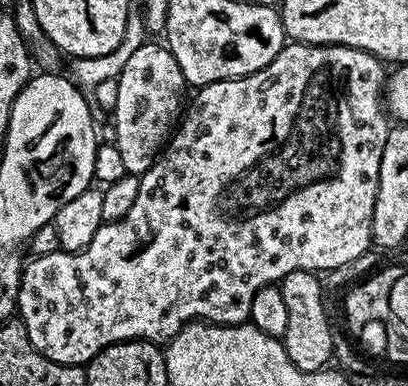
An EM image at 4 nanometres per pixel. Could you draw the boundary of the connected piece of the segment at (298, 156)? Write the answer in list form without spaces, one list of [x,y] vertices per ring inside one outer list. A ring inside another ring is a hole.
[[[300,43],[286,44],[284,49],[267,63],[259,71],[255,71],[246,77],[236,77],[230,81],[216,81],[210,85],[202,85],[196,90],[193,101],[197,105],[188,106],[187,112],[180,118],[175,132],[169,137],[167,144],[161,149],[153,166],[140,176],[139,195],[135,195],[135,203],[127,215],[118,221],[107,221],[101,224],[95,231],[91,243],[87,243],[85,249],[80,249],[78,253],[66,253],[58,251],[48,253],[42,257],[34,256],[33,262],[26,264],[21,270],[21,282],[19,283],[19,299],[17,300],[17,313],[22,325],[25,326],[27,335],[31,339],[33,346],[47,359],[55,363],[64,365],[88,365],[99,351],[111,347],[120,341],[152,341],[154,343],[168,343],[174,335],[190,323],[212,323],[214,325],[244,325],[249,321],[249,312],[251,311],[251,299],[255,299],[255,291],[259,291],[265,285],[277,285],[291,271],[307,269],[310,271],[322,271],[321,269],[341,269],[344,265],[349,265],[352,261],[357,261],[373,245],[373,232],[371,231],[371,219],[375,211],[375,195],[379,191],[379,163],[383,163],[383,147],[387,144],[387,135],[391,128],[390,118],[387,116],[387,110],[383,104],[383,90],[387,80],[387,69],[380,57],[371,55],[362,49],[352,49],[346,45],[302,45]]]

